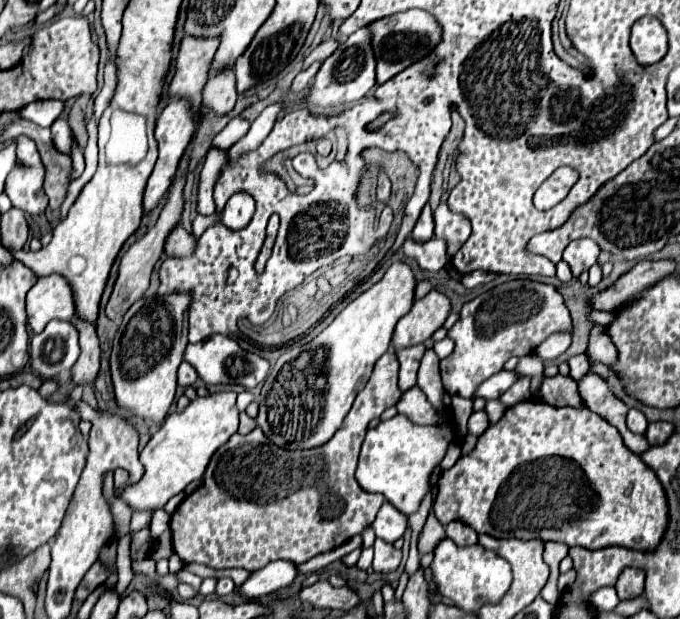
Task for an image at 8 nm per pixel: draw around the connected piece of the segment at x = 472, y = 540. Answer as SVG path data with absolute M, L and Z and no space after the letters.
M451 521L445 529L447 529L447 537L453 539L457 545L475 545L477 543L477 533L461 521Z

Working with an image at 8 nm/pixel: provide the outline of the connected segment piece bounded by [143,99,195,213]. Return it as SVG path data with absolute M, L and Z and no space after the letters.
M179 99L179 101L171 101L163 111L161 115L157 117L157 127L155 127L155 139L159 143L159 159L155 163L155 169L147 181L147 187L145 187L145 197L143 197L143 209L145 213L153 211L159 201L163 199L163 195L167 193L167 189L171 187L171 181L173 181L173 175L177 171L177 165L179 165L179 159L185 151L185 147L189 145L191 137L193 137L193 131L195 131L195 121L191 117L191 111L189 111L189 103L187 99Z

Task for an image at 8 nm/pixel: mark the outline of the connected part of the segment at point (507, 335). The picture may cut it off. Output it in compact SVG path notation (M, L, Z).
M513 279L481 293L463 305L457 323L447 331L447 337L455 341L455 351L447 359L441 359L441 379L445 391L449 395L459 393L461 397L471 397L483 381L503 369L519 345L521 355L529 355L551 333L573 333L569 309L565 307L563 295L553 285Z

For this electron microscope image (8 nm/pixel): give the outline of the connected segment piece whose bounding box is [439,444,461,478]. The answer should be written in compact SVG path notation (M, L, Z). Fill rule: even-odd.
M457 444L450 445L445 457L440 463L441 472L439 474L439 478L441 477L442 472L446 468L451 468L457 462L460 456L461 456L461 446Z

